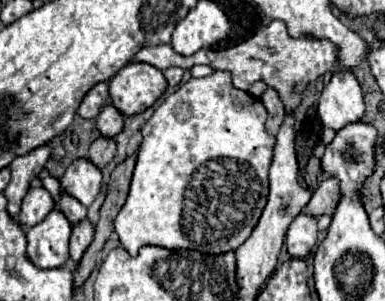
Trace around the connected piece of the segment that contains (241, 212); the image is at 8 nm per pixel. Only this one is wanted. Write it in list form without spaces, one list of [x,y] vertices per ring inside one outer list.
[[[214,72],[212,76],[206,78],[190,78],[184,86],[180,86],[174,94],[170,94],[152,114],[152,118],[144,124],[142,128],[142,144],[138,150],[138,160],[136,160],[136,168],[134,168],[134,176],[132,176],[132,184],[130,184],[130,194],[126,198],[126,204],[122,206],[120,214],[114,220],[114,230],[120,236],[120,244],[122,248],[130,254],[136,256],[138,250],[142,246],[162,246],[168,250],[198,250],[202,254],[226,254],[226,252],[234,252],[256,228],[262,210],[266,206],[266,198],[268,198],[268,170],[274,158],[274,146],[276,146],[276,138],[270,136],[264,128],[266,122],[266,108],[262,106],[260,100],[252,98],[248,92],[242,92],[238,88],[234,88],[230,84],[230,74],[228,72]]]

